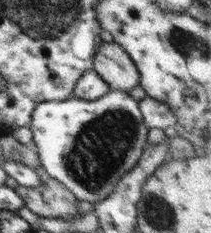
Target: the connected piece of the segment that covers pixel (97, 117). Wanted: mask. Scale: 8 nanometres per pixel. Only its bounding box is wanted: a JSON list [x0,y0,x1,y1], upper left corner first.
[29,89,149,204]

